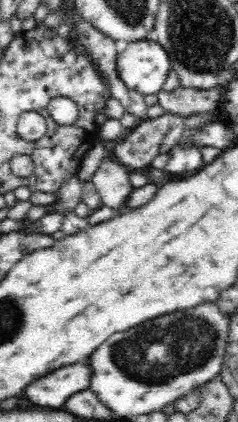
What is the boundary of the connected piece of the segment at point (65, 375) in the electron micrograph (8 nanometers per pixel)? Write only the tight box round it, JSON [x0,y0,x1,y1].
[23,356,91,406]

